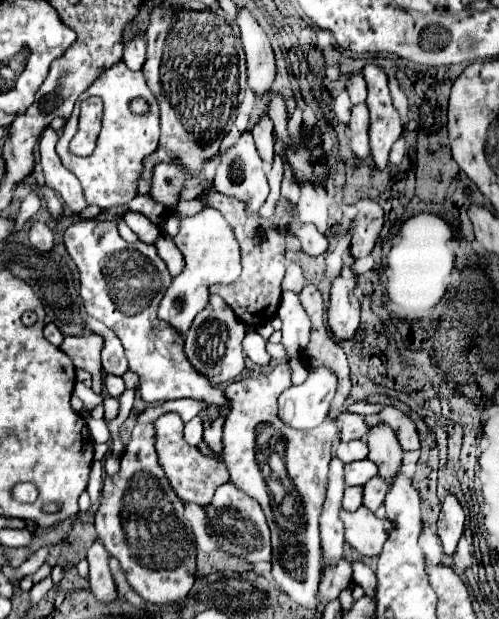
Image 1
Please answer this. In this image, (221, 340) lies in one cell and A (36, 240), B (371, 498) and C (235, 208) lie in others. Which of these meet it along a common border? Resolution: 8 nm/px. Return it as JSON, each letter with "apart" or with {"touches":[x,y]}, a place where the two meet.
{"A":"apart","B":"apart","C":{"touches":[230,306]}}

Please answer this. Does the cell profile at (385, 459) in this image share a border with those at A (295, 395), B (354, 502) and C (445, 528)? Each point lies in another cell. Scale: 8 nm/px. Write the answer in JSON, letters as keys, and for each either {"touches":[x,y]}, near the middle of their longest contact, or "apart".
{"A":"apart","B":"apart","C":"apart"}

